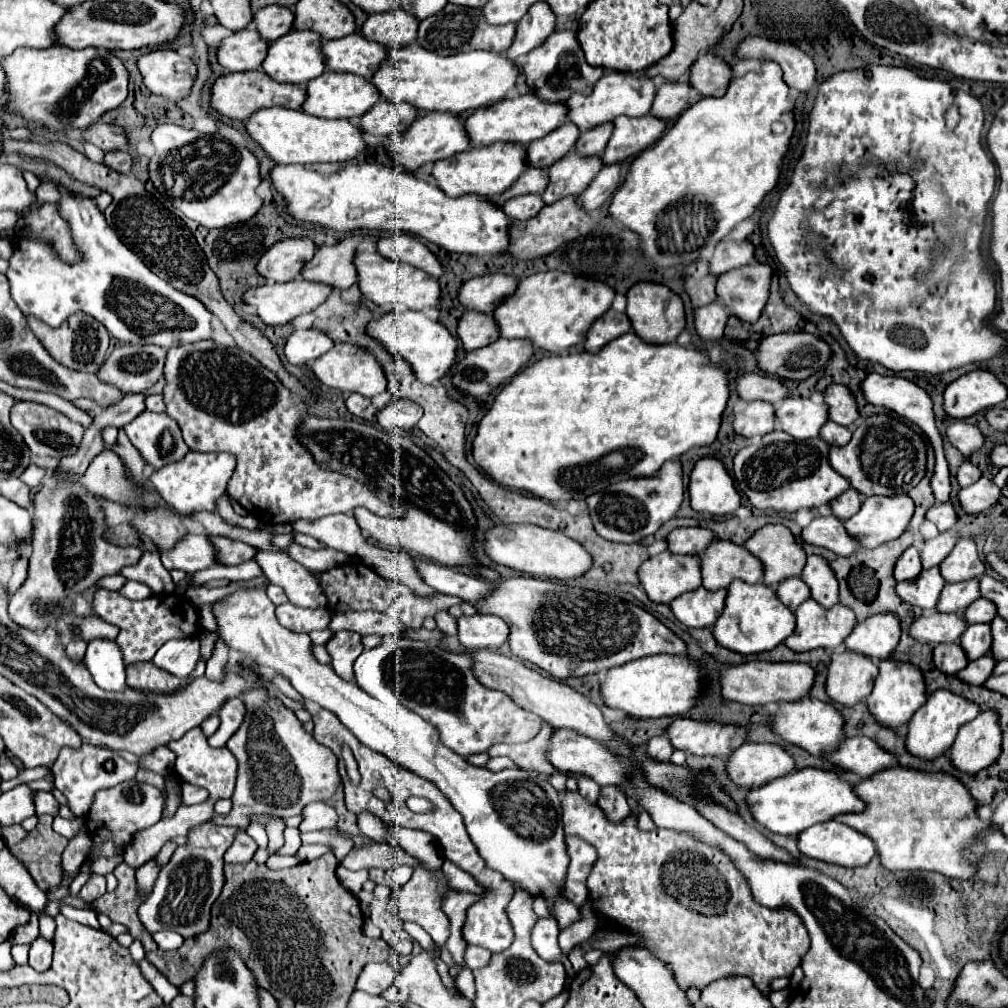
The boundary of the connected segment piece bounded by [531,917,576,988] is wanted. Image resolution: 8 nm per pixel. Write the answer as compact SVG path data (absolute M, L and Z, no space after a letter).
M553 917L540 918L533 928L531 943L537 953L543 953L541 957L543 957L545 961L563 963L568 977L567 982L565 982L565 987L568 988L571 981L575 978L576 972L568 959L568 955L559 951L557 935L559 935L557 921L555 921Z

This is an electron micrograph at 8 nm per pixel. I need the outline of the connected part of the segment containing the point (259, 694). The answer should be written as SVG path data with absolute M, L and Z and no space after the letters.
M253 689L243 693L243 701L247 705L247 721L227 741L227 747L233 751L233 755L239 761L235 795L231 797L233 809L229 811L229 815L213 815L213 819L209 821L215 825L235 825L245 829L251 813L271 813L271 815L289 815L289 817L301 815L307 803L327 801L335 795L337 787L341 787L341 777L337 773L337 757L333 755L333 751L319 745L309 733L305 733L301 721L295 717L293 711L289 709L273 711L265 705L265 699L267 699L265 689Z

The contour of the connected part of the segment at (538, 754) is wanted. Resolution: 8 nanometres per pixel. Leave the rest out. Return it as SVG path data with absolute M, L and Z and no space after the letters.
M545 723L533 741L521 745L493 745L487 753L491 757L509 757L521 769L535 769L539 773L551 775L555 767L547 759L547 747L553 737L553 729L555 727Z

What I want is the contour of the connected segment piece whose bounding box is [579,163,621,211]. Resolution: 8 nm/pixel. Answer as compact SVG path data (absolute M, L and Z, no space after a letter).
M619 163L613 165L605 165L599 175L591 181L591 185L583 191L583 195L579 195L581 205L587 211L595 211L599 209L619 187L619 179L621 179L621 167Z

